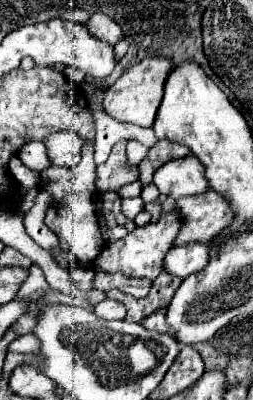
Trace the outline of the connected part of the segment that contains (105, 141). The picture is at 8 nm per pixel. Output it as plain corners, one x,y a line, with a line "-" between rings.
84,82
82,90
84,90
88,102
92,102
90,110
92,110
94,126
96,126
96,138
94,138
94,144
96,144
94,162
96,164
102,164
108,158
112,146
116,142
120,142
120,140
128,140
128,138
130,140
138,140
138,142
142,142
148,148
158,140
152,128
138,128
138,126
124,124
124,122
118,122
118,120
110,118
104,112
104,108
102,108
102,96
104,96
104,92
98,86
94,86
90,82

